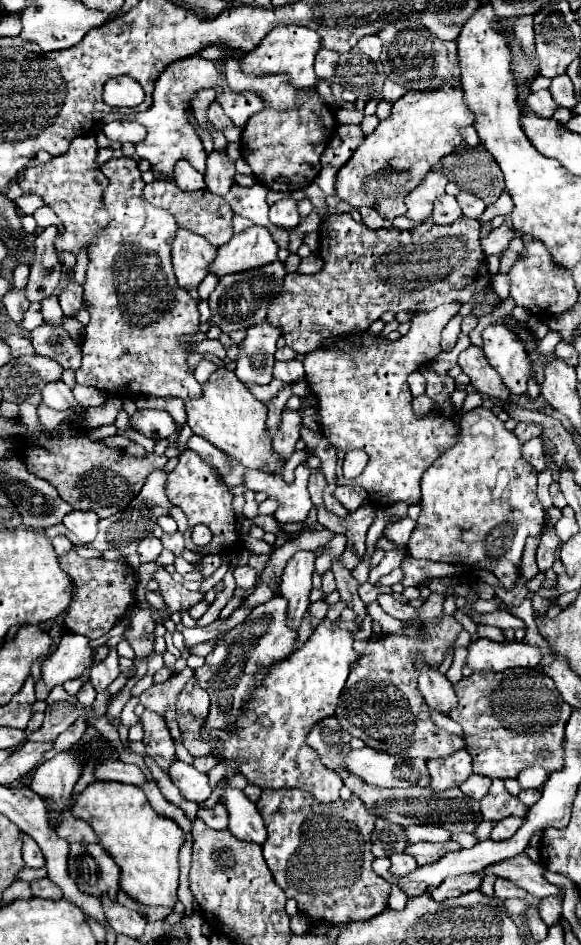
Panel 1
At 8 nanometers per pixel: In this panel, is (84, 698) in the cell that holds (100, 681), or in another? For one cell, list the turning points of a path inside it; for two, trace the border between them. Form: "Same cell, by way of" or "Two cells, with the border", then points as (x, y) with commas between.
Two cells, with the border (89, 681), (93, 684), (93, 687), (97, 692), (96, 699), (95, 701), (93, 701), (92, 706)

